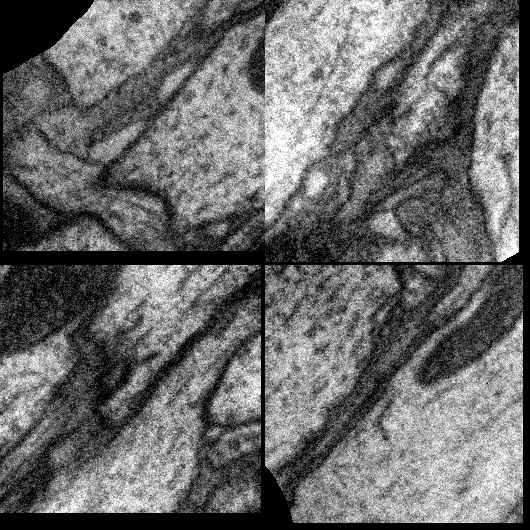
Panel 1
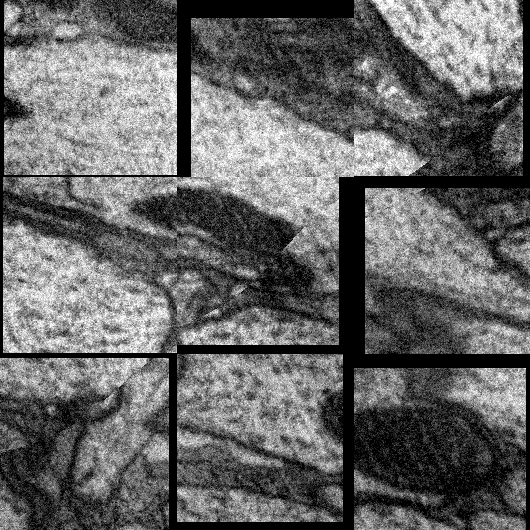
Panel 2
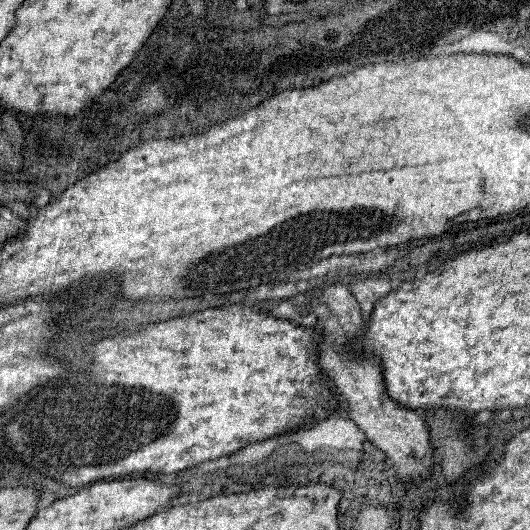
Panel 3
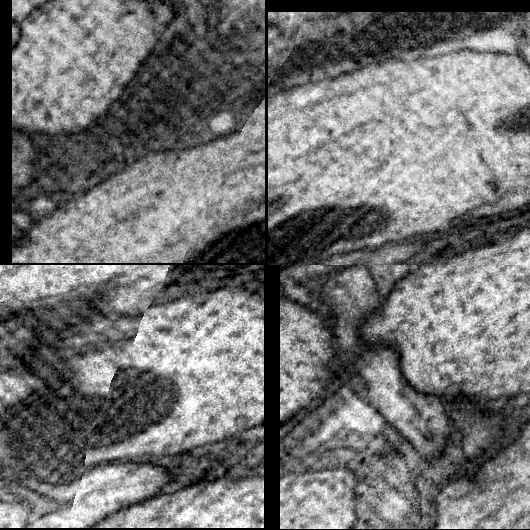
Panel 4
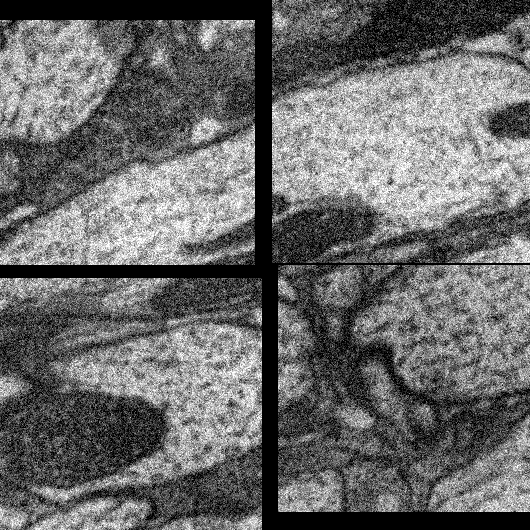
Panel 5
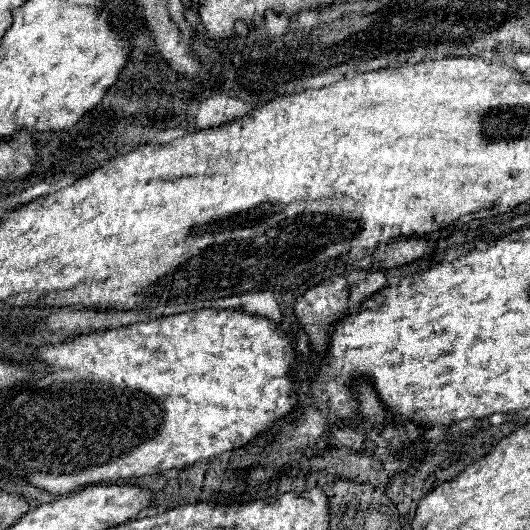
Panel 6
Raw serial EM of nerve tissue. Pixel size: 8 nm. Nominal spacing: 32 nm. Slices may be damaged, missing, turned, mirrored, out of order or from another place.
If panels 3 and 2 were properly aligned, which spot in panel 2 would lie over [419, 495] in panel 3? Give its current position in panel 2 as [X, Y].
[87, 509]

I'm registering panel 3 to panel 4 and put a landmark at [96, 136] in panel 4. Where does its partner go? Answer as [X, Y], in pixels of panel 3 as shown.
[90, 123]

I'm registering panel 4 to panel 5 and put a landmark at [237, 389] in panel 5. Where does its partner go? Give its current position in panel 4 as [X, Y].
[245, 359]

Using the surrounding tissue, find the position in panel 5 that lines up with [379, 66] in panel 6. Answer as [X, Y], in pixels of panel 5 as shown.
[385, 63]

